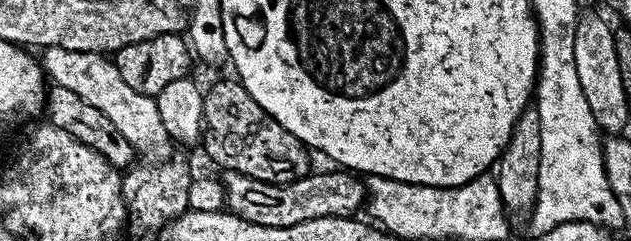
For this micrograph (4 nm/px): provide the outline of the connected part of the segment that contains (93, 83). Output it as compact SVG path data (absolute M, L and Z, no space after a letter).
M48 48L41 53L40 63L53 83L74 91L81 100L88 102L88 106L96 106L96 110L100 110L104 118L108 118L108 122L128 138L139 157L162 158L167 155L166 147L171 147L172 141L164 130L164 122L160 122L157 99L148 94L136 94L136 90L120 78L120 70L116 70L113 59L100 52Z

